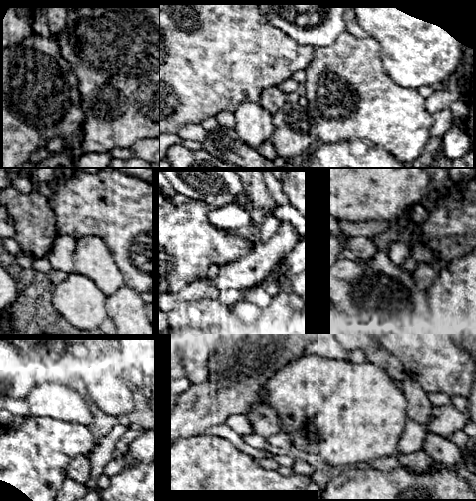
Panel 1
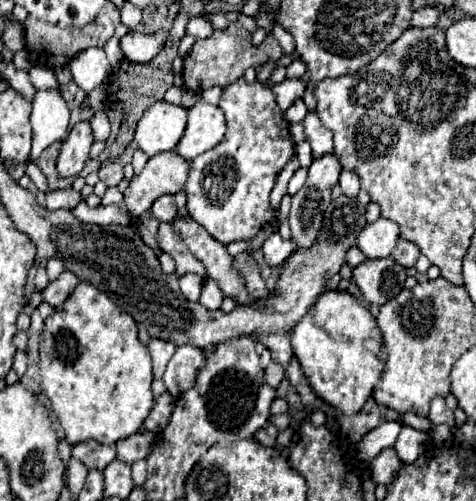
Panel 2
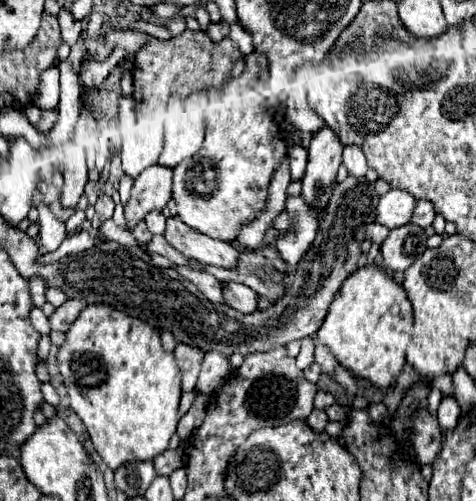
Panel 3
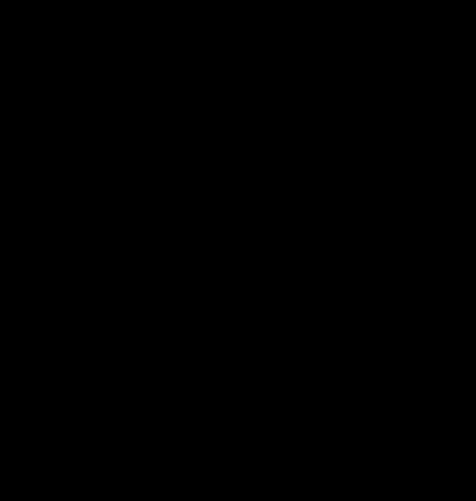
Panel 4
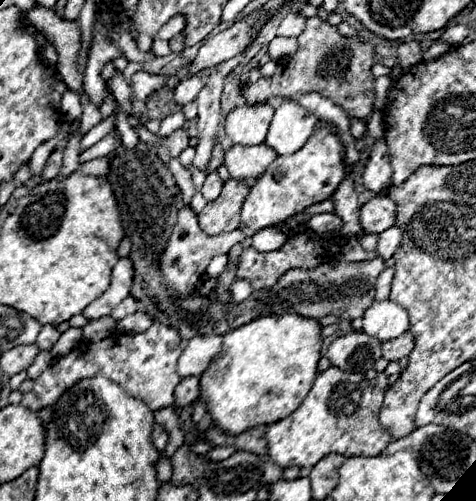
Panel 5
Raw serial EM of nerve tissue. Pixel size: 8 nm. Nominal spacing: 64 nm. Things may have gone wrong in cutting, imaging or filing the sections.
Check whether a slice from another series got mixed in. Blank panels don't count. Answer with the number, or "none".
none

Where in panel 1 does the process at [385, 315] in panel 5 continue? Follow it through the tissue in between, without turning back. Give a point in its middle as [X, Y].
[255, 124]

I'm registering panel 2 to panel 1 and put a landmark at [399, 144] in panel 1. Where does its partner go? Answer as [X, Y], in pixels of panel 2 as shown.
[393, 390]

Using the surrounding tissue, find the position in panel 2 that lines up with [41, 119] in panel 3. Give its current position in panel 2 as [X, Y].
[77, 87]

